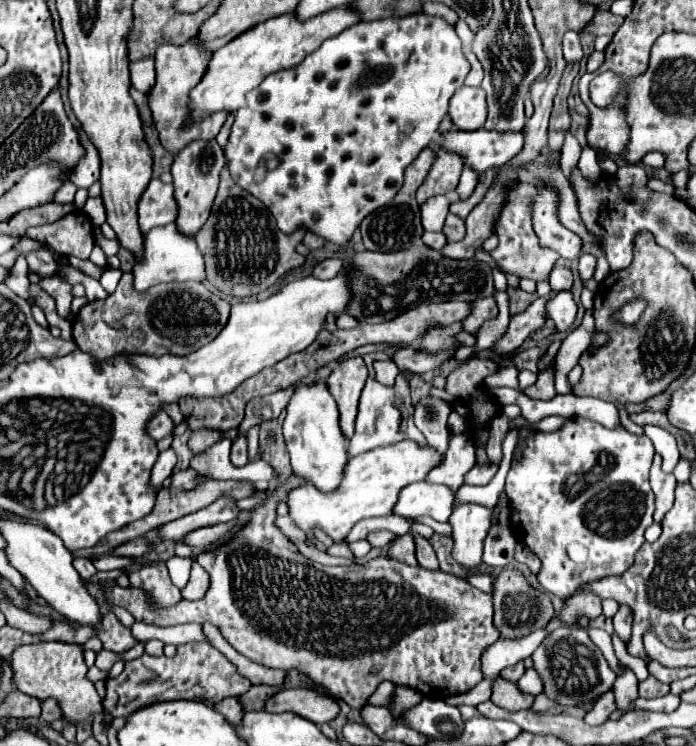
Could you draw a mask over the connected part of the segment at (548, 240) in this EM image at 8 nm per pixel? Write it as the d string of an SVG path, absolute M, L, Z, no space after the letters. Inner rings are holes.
M537 183L537 197L533 199L533 229L541 239L543 247L557 251L563 259L577 259L583 241L577 233L567 231L557 219L557 195Z

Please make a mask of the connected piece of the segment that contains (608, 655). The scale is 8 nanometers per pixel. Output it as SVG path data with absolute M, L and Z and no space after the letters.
M585 627L585 629L587 629L587 633L589 633L589 637L591 637L591 641L601 649L601 653L603 653L603 657L607 659L607 663L611 665L611 669L619 675L621 665L619 665L619 661L617 661L617 657L615 657L613 643L611 643L611 635L605 633L605 631L601 631L601 629L591 629L591 627Z

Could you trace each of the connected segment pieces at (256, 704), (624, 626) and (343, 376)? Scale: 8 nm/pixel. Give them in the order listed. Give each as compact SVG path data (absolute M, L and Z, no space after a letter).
M259 685L259 687L251 687L245 695L241 695L243 699L243 705L245 705L245 711L251 711L251 709L263 709L263 703L269 695L277 693L275 687L267 687L267 685Z
M621 605L617 615L613 617L613 625L615 625L615 633L621 637L621 641L629 643L629 639L631 639L631 609Z
M349 355L337 361L331 375L327 377L329 391L339 407L339 425L347 439L353 437L357 403L365 379L367 379L367 365L359 355Z

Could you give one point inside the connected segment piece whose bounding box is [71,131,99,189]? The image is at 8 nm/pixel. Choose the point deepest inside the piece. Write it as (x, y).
(87, 173)

